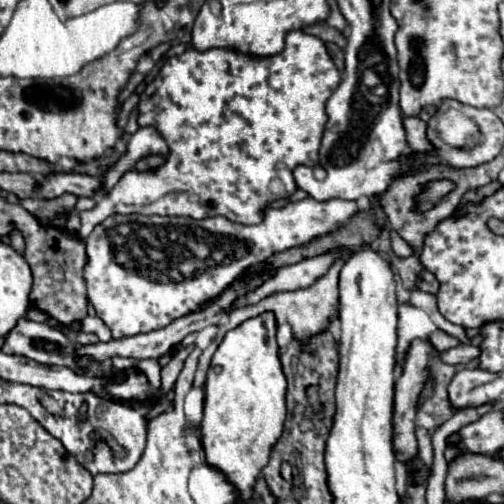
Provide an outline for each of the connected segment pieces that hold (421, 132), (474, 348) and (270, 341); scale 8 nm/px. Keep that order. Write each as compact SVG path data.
M405 117L403 119L405 125L405 133L407 133L407 143L413 151L429 151L433 149L433 145L429 145L427 139L427 123L419 117Z
M459 345L455 349L449 349L445 353L441 353L441 359L445 363L457 365L457 363L469 363L473 359L477 359L481 355L481 347L479 345Z
M263 313L255 319L241 323L237 329L231 329L211 359L207 381L203 387L205 407L201 423L201 445L205 451L205 463L225 475L225 479L237 491L237 501L251 501L253 485L259 479L263 467L269 463L271 449L283 433L287 381L277 353L275 331L277 325L273 313Z

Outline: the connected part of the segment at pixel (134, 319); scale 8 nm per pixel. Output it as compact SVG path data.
M311 197L289 203L281 209L267 209L259 225L241 225L227 217L191 219L191 217L159 217L159 215L113 215L105 219L87 237L89 263L85 267L85 281L89 289L89 303L95 307L97 317L111 329L113 339L131 337L163 329L177 317L195 311L203 301L223 293L245 269L265 261L273 253L299 247L311 239L323 237L339 229L349 217L357 213L355 201L315 201Z

